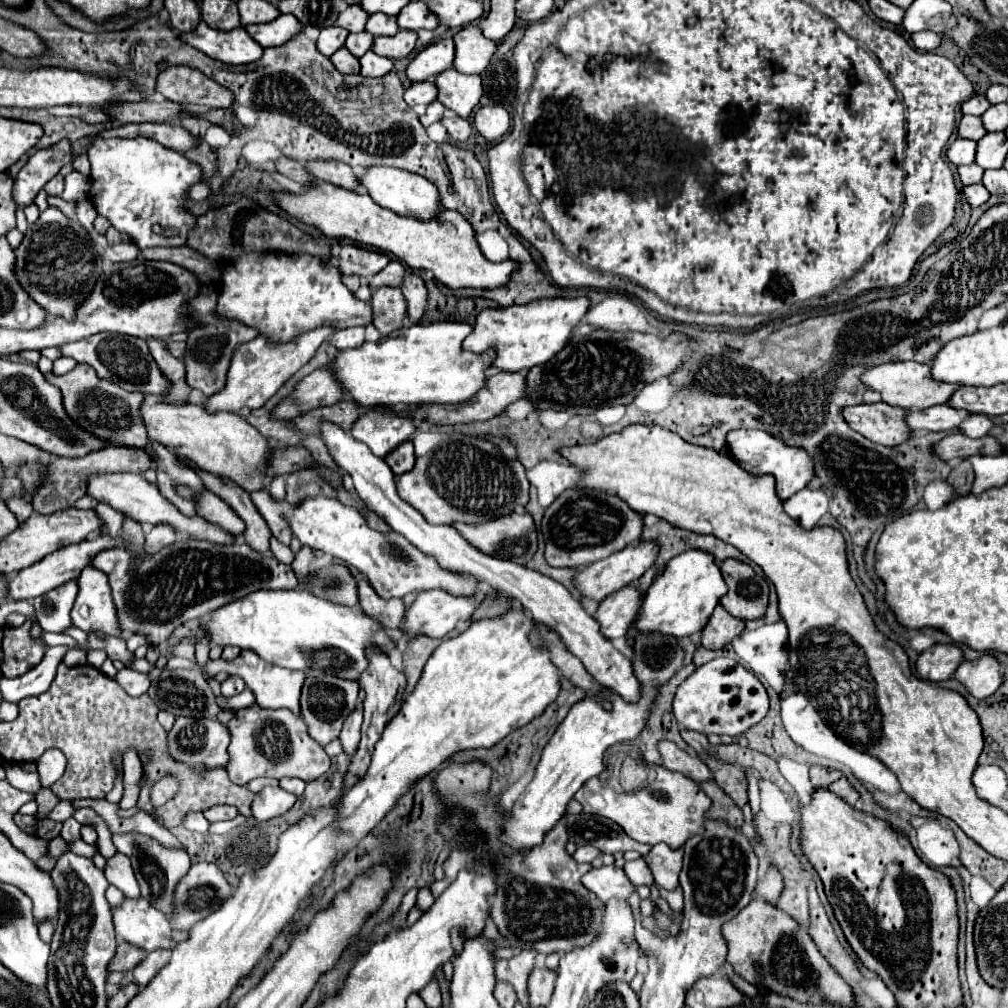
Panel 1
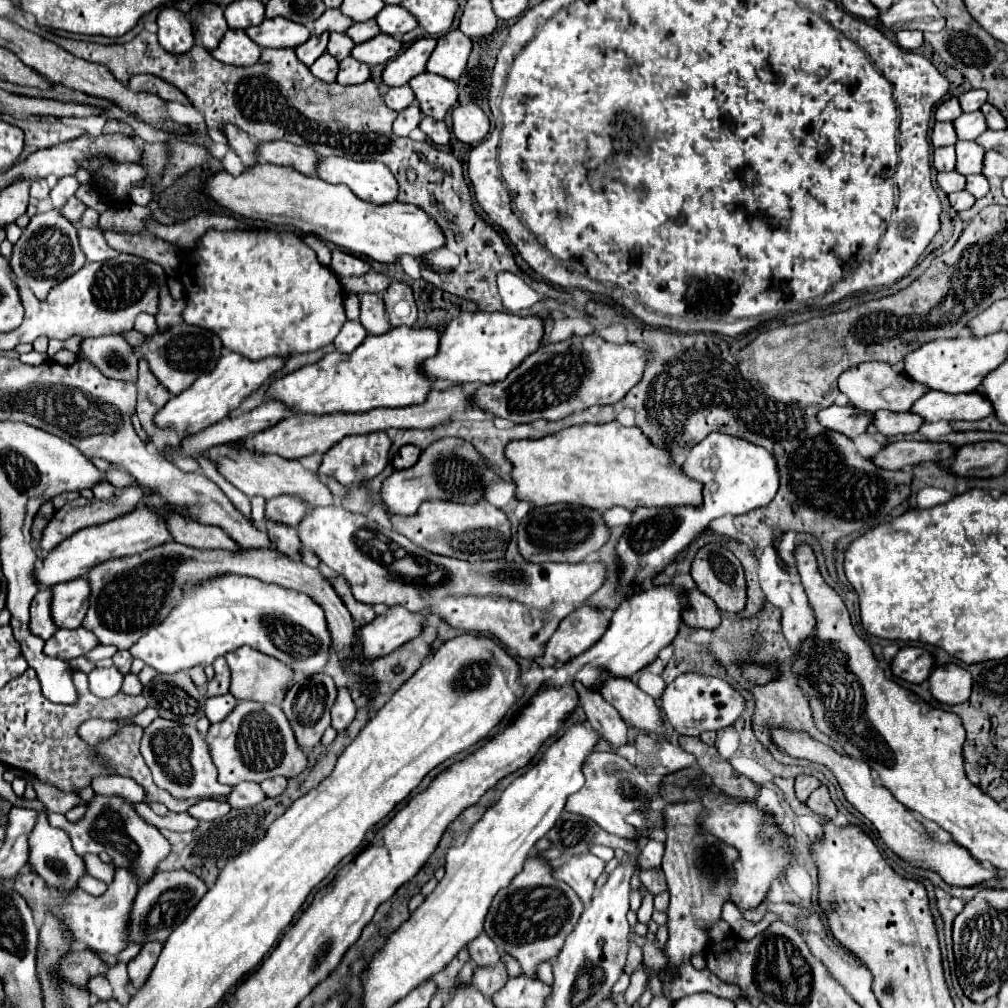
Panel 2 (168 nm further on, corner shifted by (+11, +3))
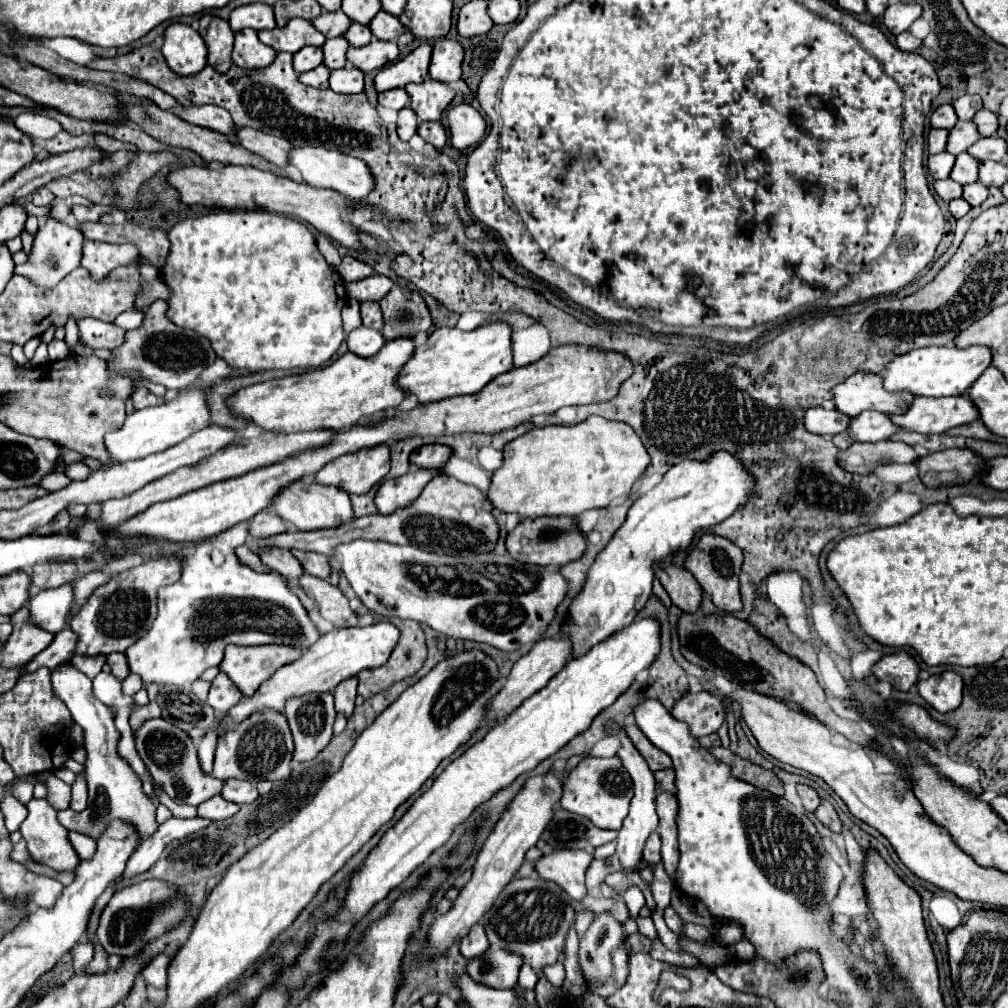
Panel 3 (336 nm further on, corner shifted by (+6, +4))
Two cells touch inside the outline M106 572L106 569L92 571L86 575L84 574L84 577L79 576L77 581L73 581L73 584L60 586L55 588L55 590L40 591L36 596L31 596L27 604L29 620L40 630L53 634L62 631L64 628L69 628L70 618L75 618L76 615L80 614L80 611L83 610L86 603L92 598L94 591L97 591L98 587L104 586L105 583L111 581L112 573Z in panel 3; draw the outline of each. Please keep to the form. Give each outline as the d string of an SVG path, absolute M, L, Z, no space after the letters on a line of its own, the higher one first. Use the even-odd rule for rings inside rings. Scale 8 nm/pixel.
M106 569L92 571L86 575L84 574L84 577L79 576L77 581L73 581L73 604L72 608L69 608L70 618L75 618L76 615L80 614L80 611L92 598L94 591L98 590L98 587L104 586L105 583L111 581L112 573L106 572Z
M73 584L40 591L27 604L29 620L40 630L56 634L69 628L69 608L73 604Z

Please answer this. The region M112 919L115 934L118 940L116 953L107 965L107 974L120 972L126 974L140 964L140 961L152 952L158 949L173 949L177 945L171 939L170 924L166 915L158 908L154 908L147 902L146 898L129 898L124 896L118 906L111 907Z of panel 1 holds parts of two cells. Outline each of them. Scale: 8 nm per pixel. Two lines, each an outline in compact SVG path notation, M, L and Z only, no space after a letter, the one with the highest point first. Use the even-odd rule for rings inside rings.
M124 896L118 906L111 907L114 930L118 942L131 943L140 950L152 952L158 949L173 949L177 945L171 939L170 924L166 915L154 908L146 898L129 898Z
M118 942L116 953L107 965L107 974L113 971L126 974L137 967L146 955L148 955L147 951L140 950L131 943Z

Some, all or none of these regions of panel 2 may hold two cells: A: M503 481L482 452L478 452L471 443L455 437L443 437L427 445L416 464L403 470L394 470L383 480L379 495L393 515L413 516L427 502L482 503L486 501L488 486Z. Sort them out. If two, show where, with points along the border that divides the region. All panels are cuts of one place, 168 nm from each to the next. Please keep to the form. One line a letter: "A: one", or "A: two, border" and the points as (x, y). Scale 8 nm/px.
A: one

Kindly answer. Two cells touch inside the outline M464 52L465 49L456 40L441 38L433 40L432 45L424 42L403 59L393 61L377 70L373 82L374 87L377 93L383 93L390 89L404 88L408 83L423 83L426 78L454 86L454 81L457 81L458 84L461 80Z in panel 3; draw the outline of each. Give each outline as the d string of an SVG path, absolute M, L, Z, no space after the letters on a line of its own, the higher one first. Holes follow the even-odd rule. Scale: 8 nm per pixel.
M441 38L433 40L429 78L454 86L460 83L465 49L456 40Z
M424 42L403 59L393 61L393 63L377 70L373 82L377 93L404 88L408 83L426 81L426 78L429 78L431 55L431 45Z

